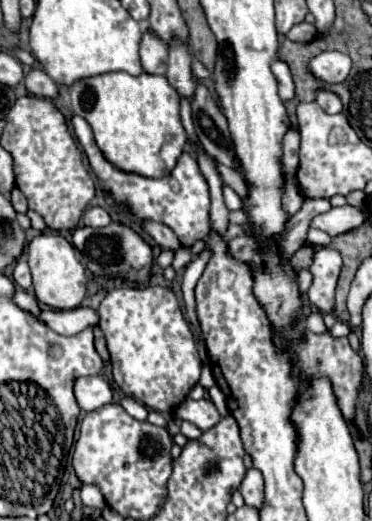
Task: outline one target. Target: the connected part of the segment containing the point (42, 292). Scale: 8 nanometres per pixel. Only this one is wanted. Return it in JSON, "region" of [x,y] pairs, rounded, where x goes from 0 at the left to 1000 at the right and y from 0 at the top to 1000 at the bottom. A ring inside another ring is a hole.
{"region":[[[113,447],[86,459],[75,470],[75,509],[91,536],[91,559],[108,582],[161,597],[204,593],[220,582],[239,536],[215,486],[172,455]]]}

